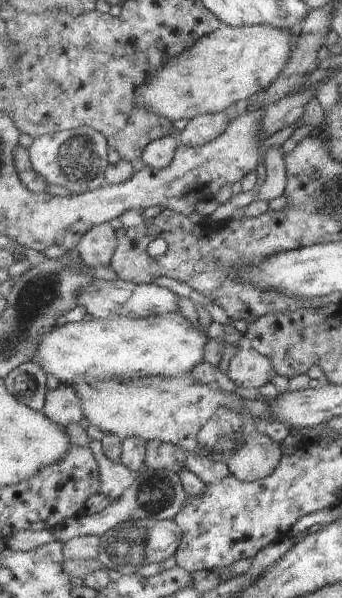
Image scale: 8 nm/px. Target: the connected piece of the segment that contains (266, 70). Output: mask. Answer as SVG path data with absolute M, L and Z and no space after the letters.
M224 25L216 33L204 36L181 56L167 60L157 70L157 74L153 74L140 90L137 90L137 106L139 110L149 110L161 118L165 116L171 122L188 121L209 112L221 113L231 104L239 100L248 100L260 94L261 90L268 89L289 64L289 58L292 57L292 52L297 46L298 38L299 36L293 36L289 30L281 30L275 26L255 25L233 28Z

